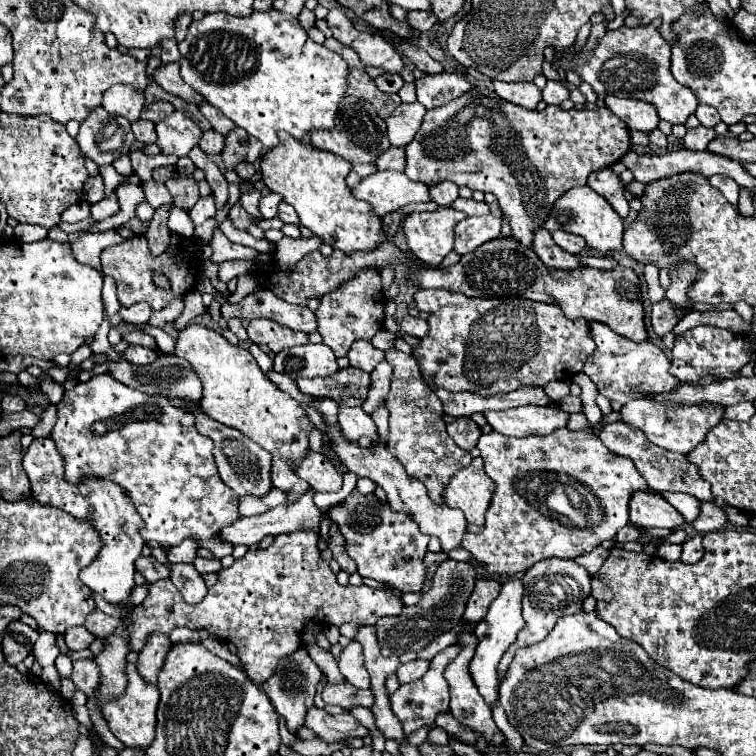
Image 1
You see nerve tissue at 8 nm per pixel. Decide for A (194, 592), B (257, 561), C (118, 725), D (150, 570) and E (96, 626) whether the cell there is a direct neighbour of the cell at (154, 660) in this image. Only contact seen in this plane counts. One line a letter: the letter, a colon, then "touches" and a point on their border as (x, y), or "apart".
A: apart
B: touches (149, 634)
C: touches (142, 675)
D: apart
E: apart

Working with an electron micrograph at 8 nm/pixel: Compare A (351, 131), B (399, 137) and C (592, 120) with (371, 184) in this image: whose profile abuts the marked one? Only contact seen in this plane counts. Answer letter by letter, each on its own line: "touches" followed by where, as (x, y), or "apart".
A: touches (362, 179)
B: apart
C: touches (415, 180)

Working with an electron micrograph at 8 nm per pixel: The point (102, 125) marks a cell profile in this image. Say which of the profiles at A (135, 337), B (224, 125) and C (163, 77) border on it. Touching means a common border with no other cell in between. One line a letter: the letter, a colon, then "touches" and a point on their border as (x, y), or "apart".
A: apart
B: apart
C: apart

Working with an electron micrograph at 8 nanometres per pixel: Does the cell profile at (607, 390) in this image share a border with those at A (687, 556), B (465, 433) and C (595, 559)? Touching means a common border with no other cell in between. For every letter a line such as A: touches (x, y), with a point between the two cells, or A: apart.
A: apart
B: apart
C: apart

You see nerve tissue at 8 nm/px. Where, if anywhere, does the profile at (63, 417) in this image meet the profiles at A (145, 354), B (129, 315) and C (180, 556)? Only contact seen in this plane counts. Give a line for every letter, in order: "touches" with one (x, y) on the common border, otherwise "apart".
A: apart
B: apart
C: touches (186, 538)

